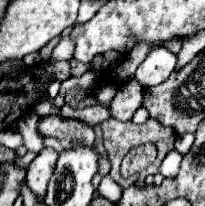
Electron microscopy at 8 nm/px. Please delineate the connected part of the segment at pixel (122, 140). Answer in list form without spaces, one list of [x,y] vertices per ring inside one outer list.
[[[114,118],[104,120],[102,124],[102,132],[104,132],[104,148],[108,152],[108,160],[112,162],[112,170],[110,176],[114,178],[116,184],[120,184],[122,188],[132,186],[136,180],[142,180],[144,174],[134,174],[132,178],[122,178],[120,176],[120,162],[126,156],[128,150],[132,150],[138,144],[146,144],[146,142],[154,142],[157,146],[157,158],[148,168],[148,174],[156,174],[160,162],[164,160],[164,156],[174,150],[174,142],[176,142],[177,134],[172,128],[166,128],[162,124],[158,124],[156,120],[148,118],[144,124],[132,124],[132,122],[118,122]]]

